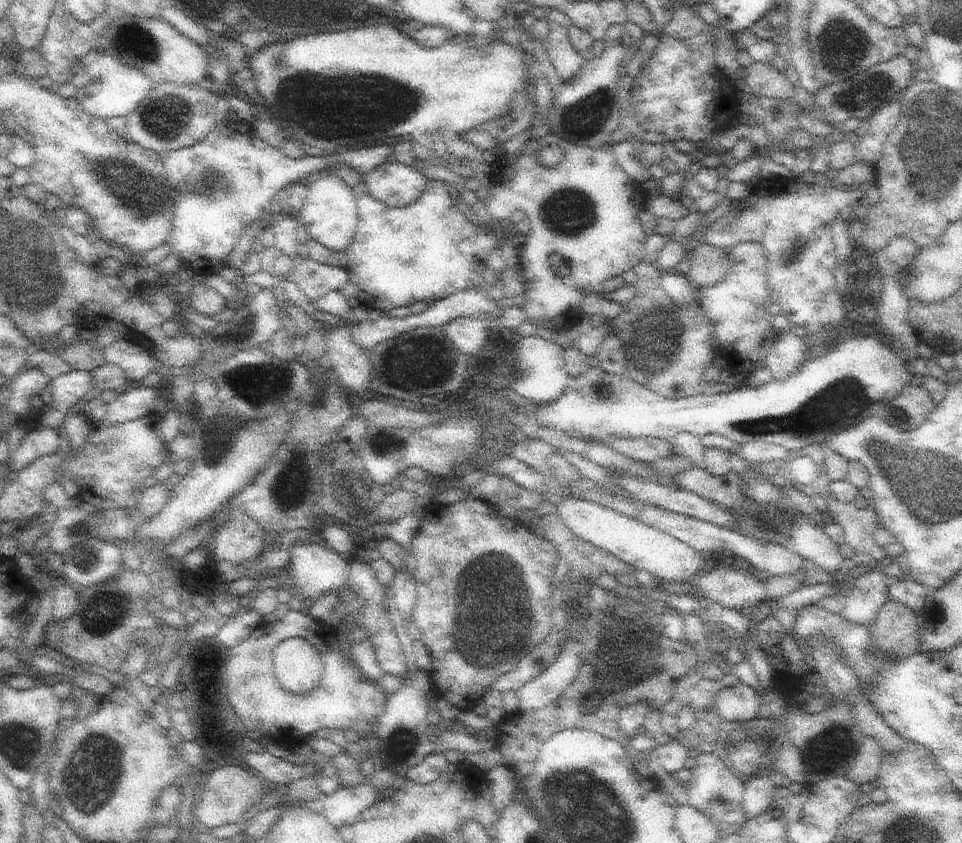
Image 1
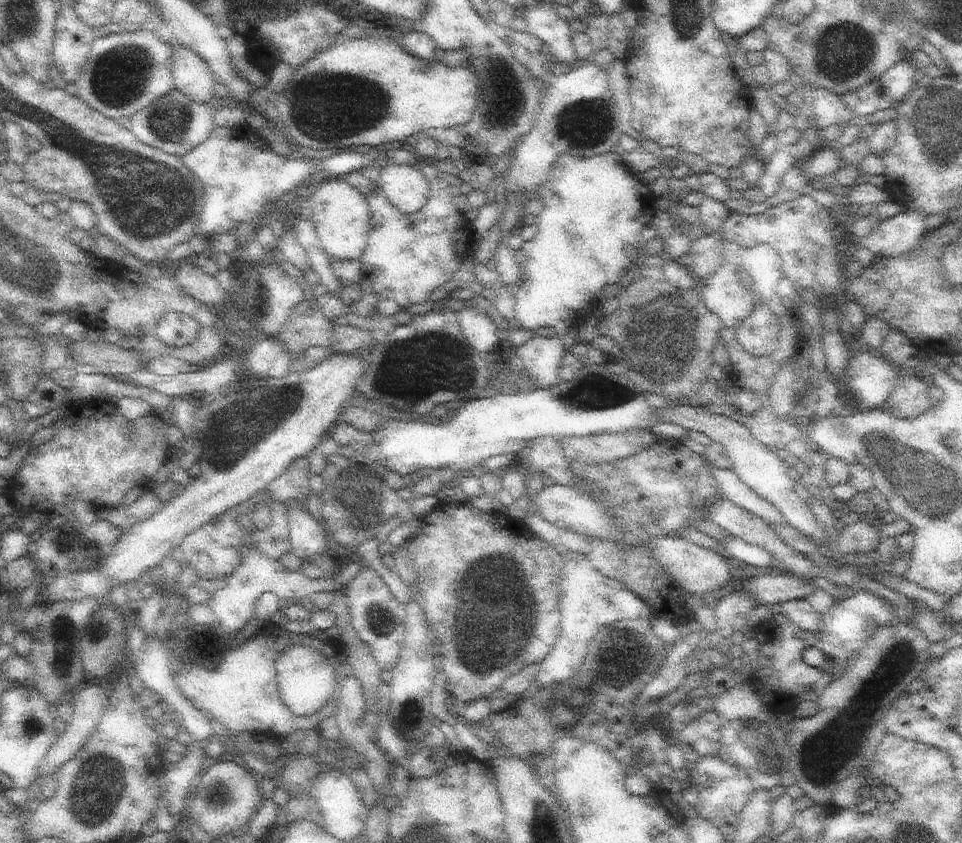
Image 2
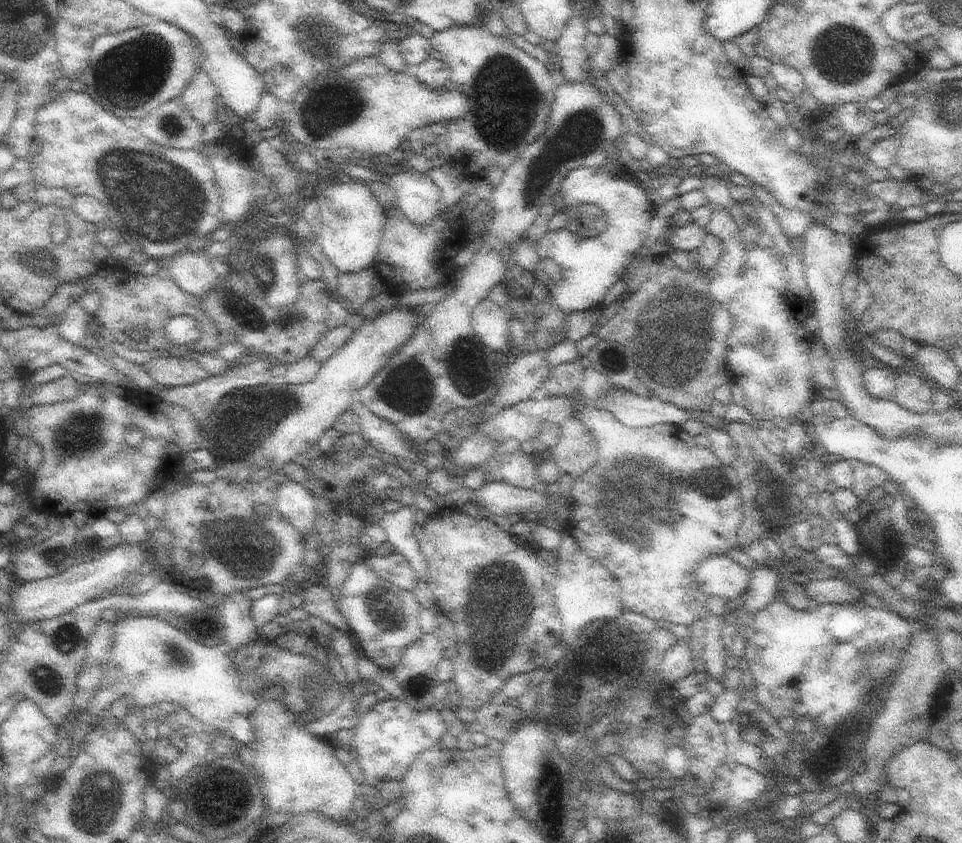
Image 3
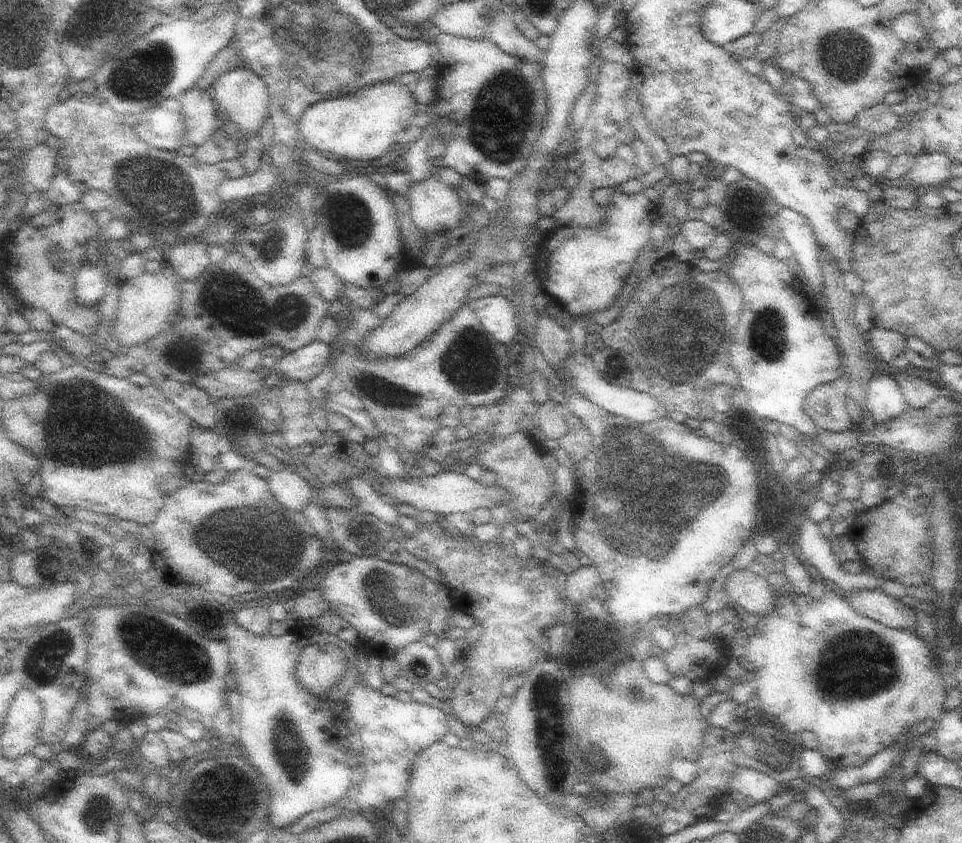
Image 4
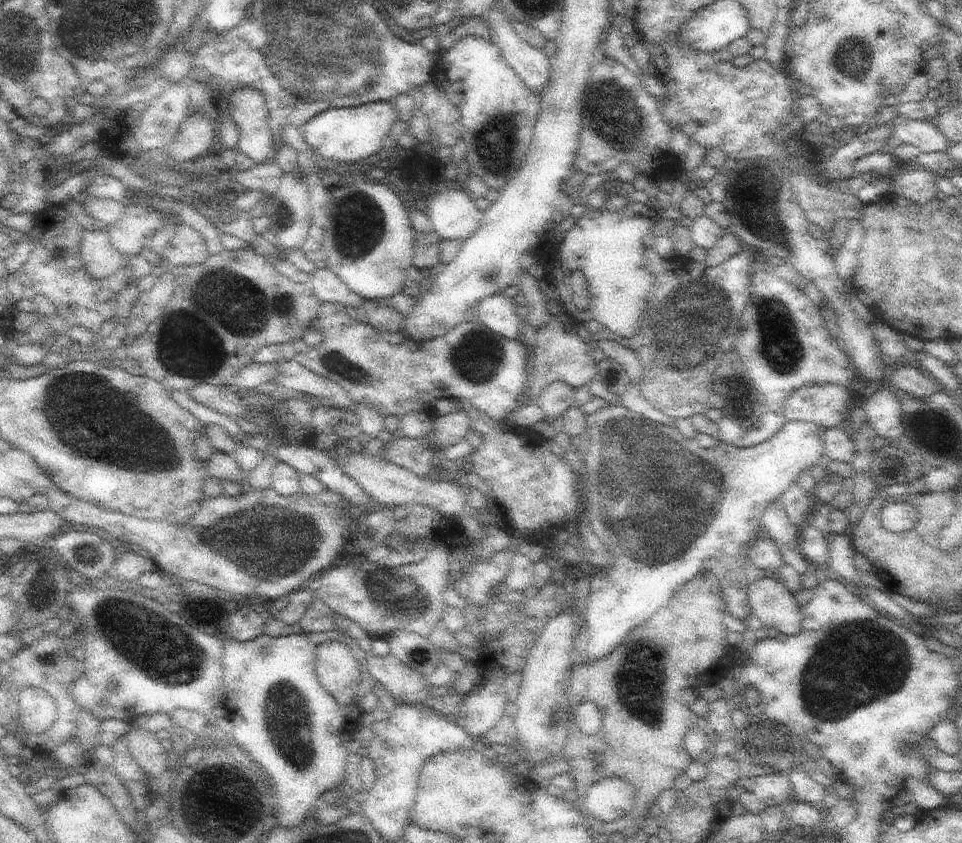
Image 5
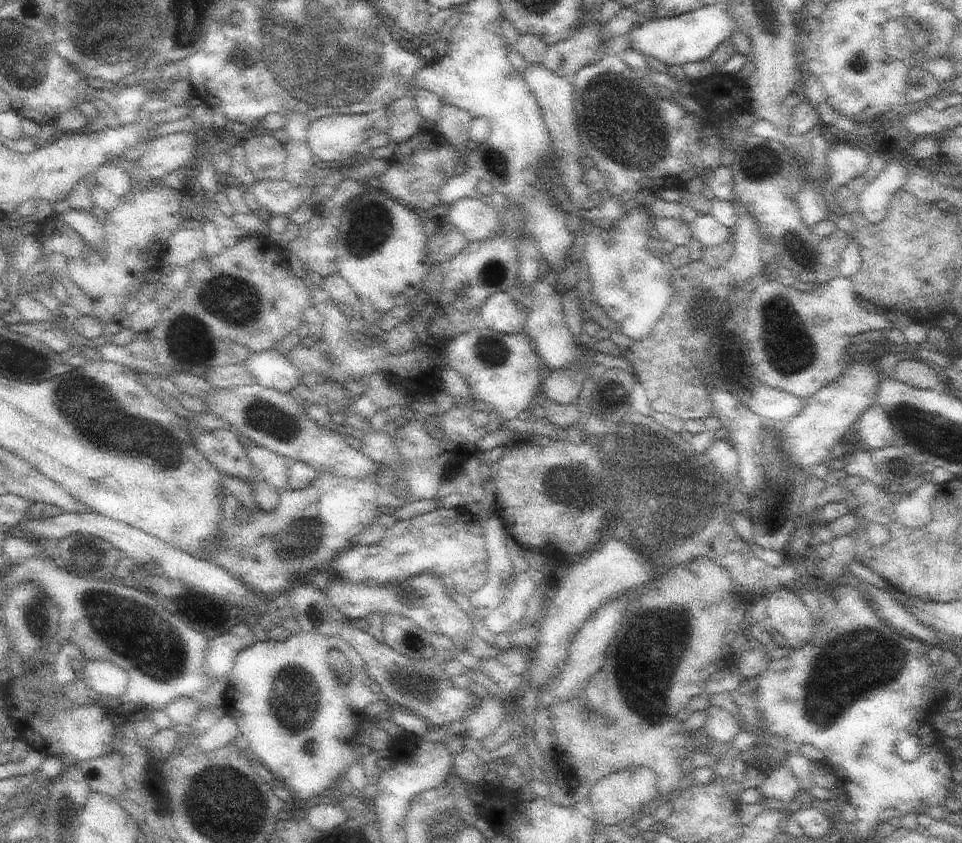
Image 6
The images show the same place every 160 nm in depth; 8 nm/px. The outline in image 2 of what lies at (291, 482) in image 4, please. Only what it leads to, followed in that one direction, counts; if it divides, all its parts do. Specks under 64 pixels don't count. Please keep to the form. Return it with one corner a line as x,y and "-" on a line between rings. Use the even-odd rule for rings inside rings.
300,503
289,508
289,537
302,561
328,552
329,536
320,522

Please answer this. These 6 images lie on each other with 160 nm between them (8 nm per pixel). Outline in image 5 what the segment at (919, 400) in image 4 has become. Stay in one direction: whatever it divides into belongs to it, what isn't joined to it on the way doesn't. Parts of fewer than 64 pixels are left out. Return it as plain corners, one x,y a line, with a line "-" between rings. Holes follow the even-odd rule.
904,362
900,368
890,371
890,380
894,386
904,389
919,399
929,399
941,389
941,385
933,376
926,376
916,366

